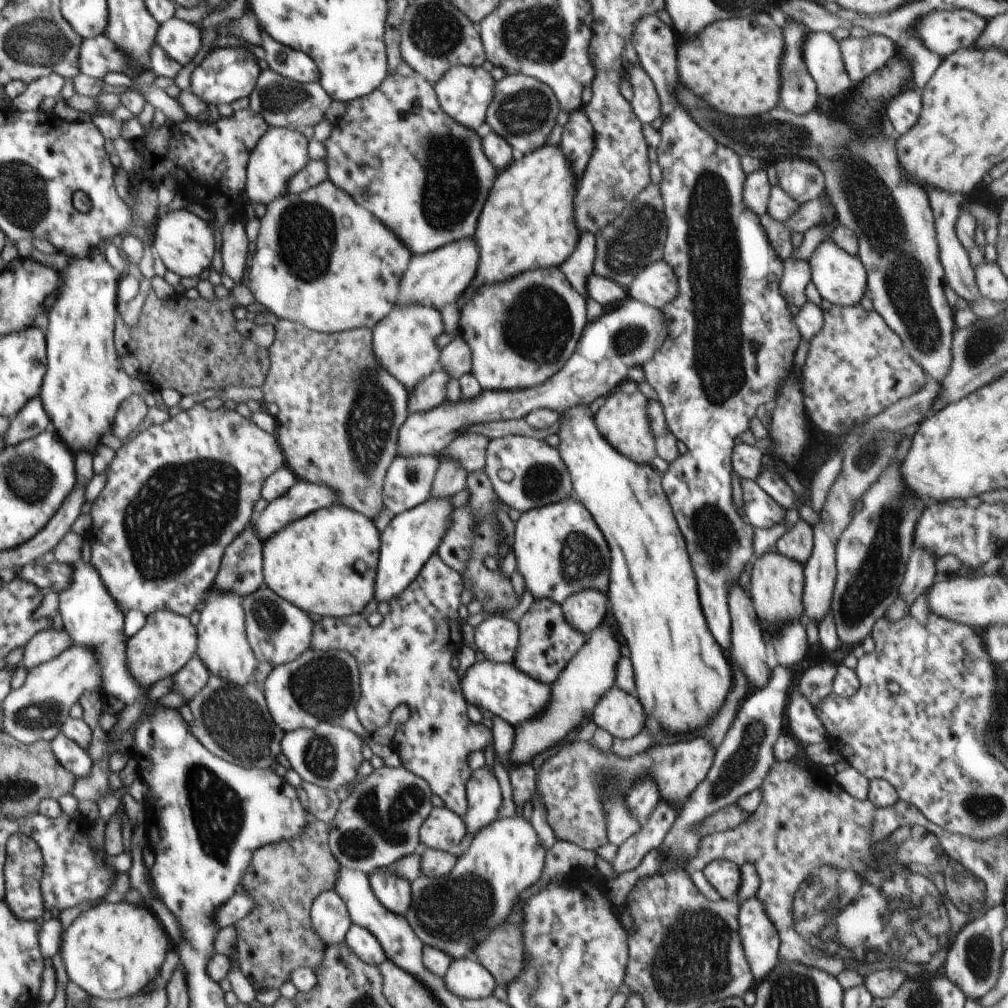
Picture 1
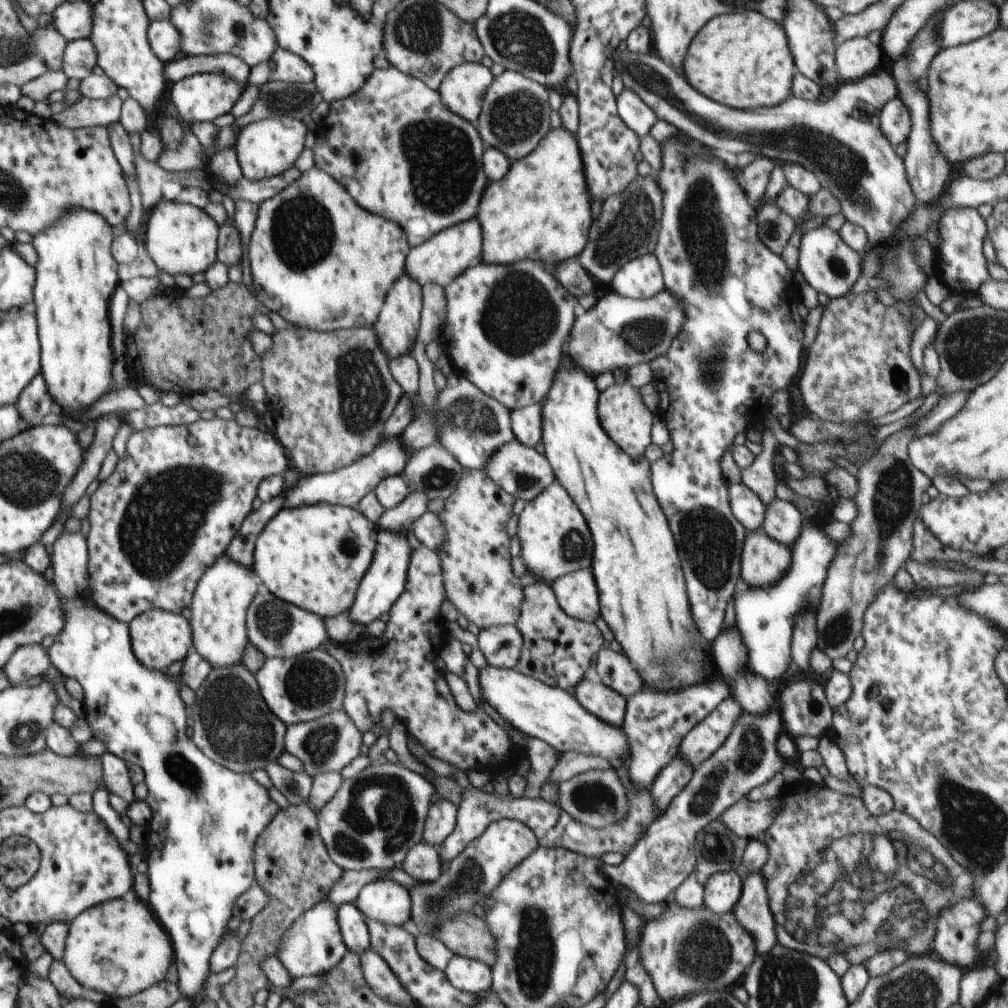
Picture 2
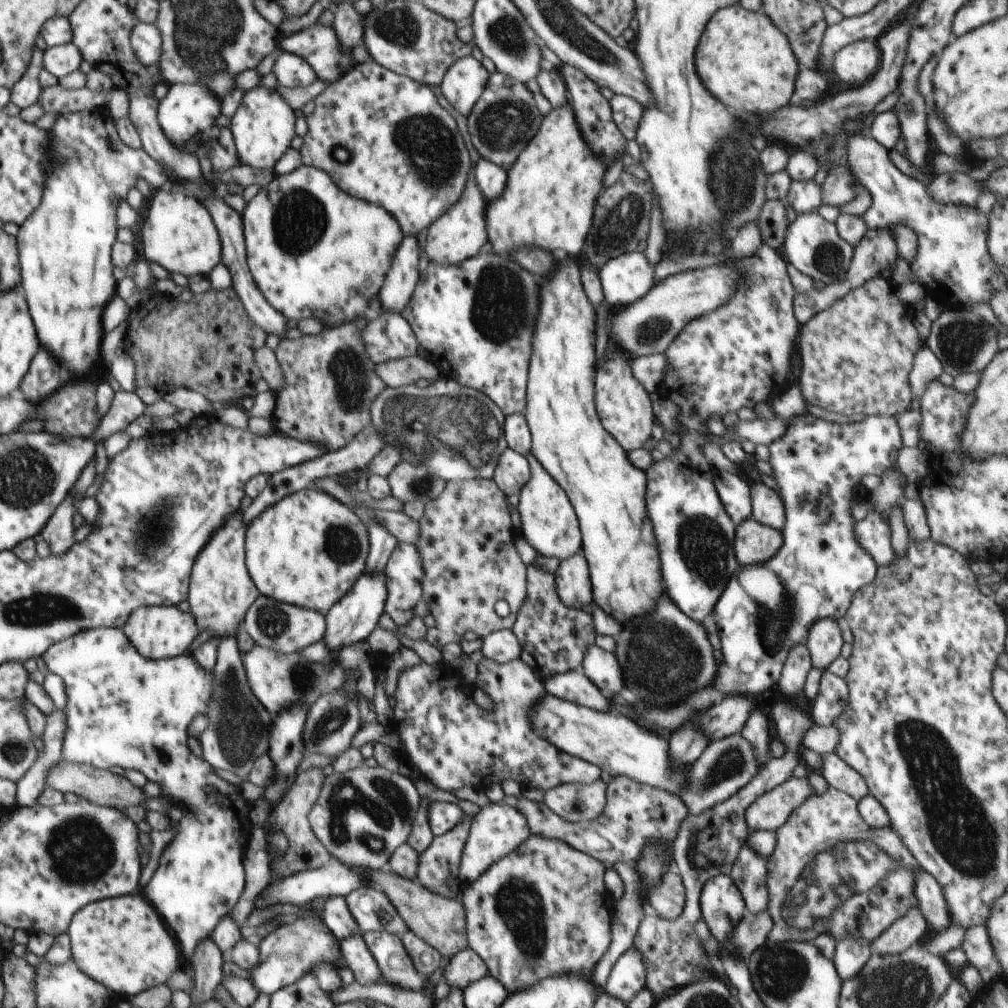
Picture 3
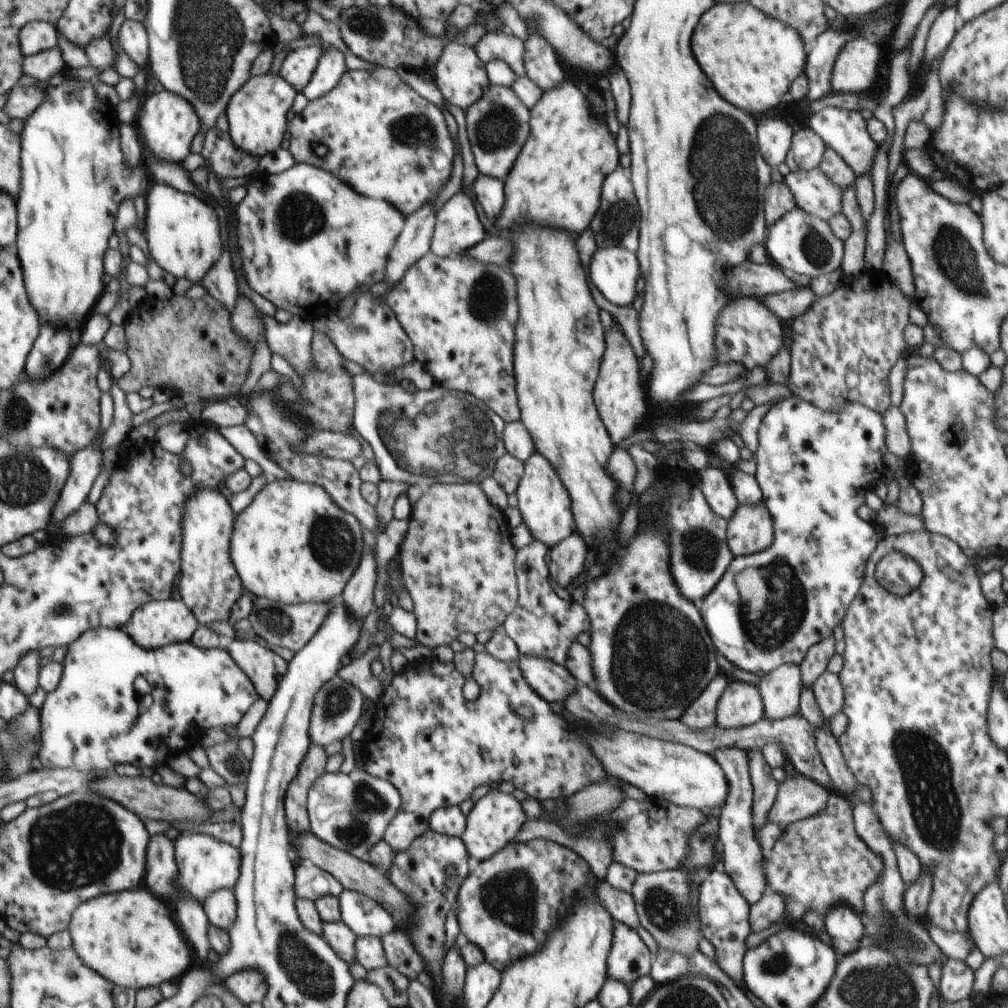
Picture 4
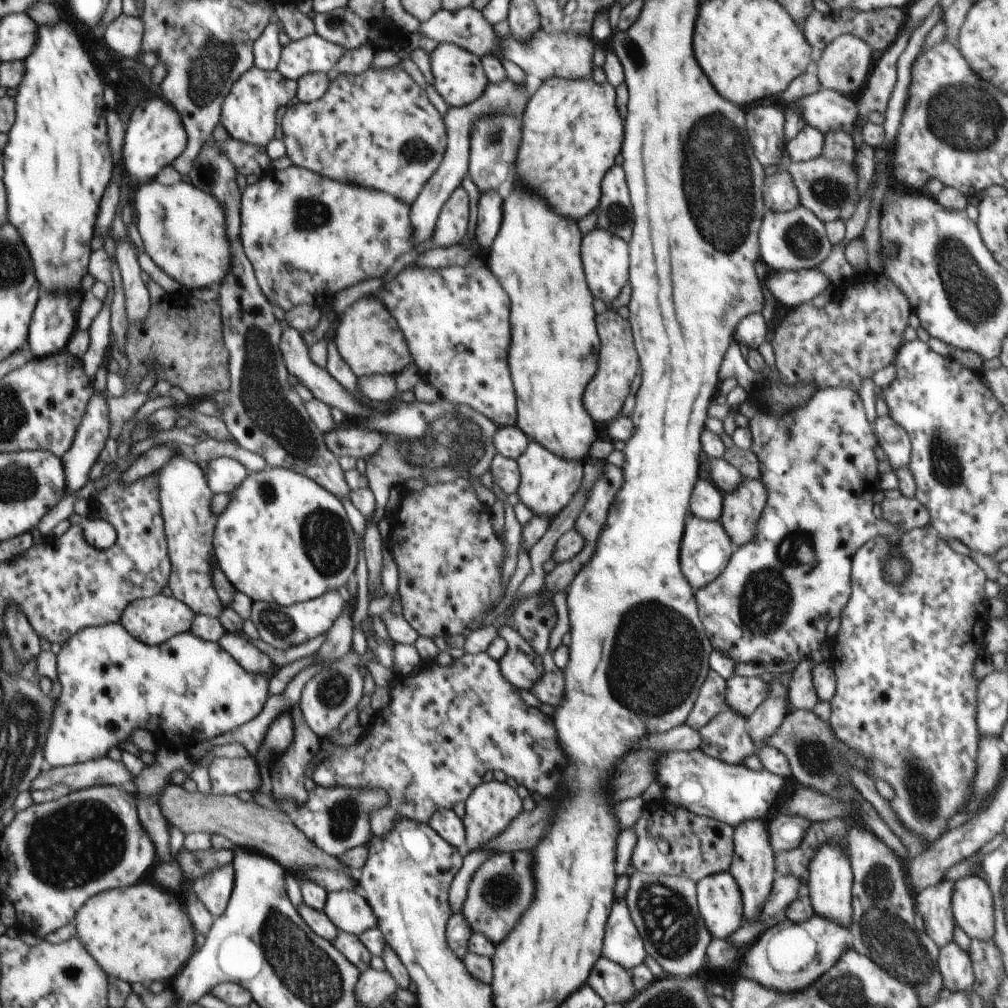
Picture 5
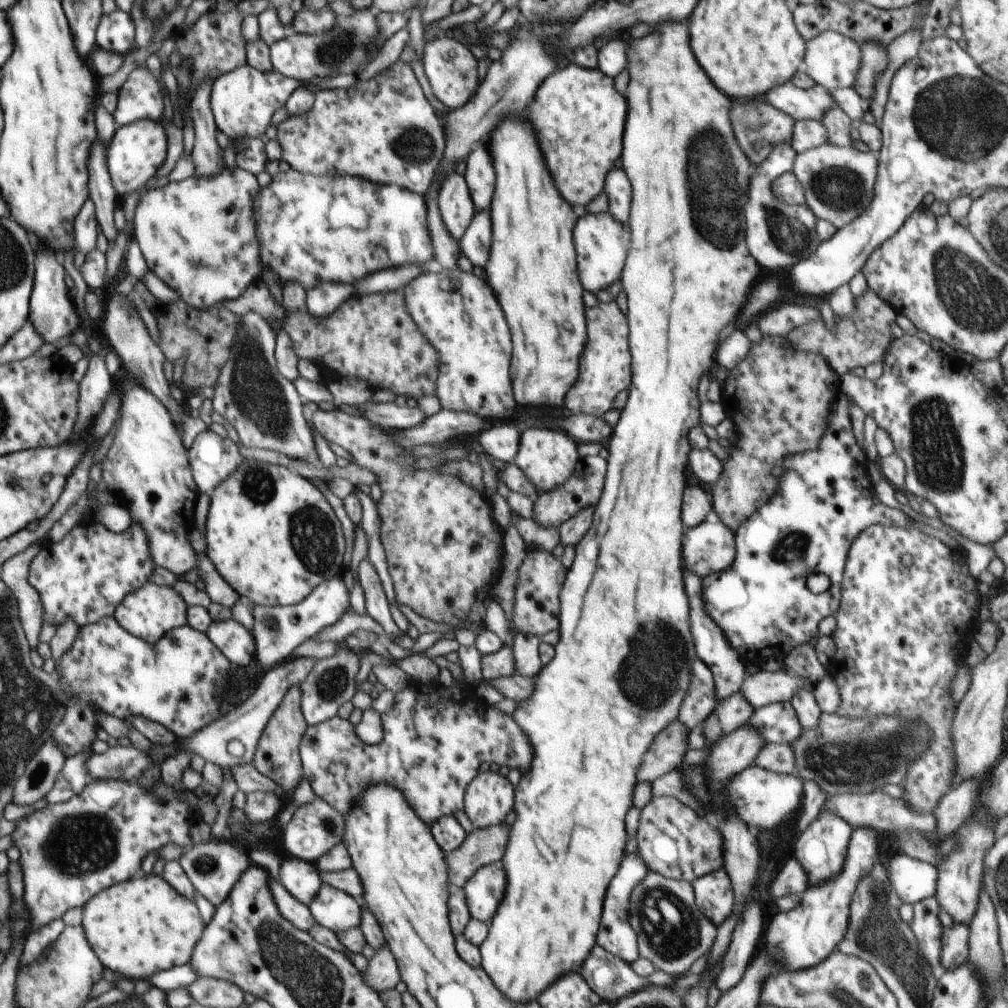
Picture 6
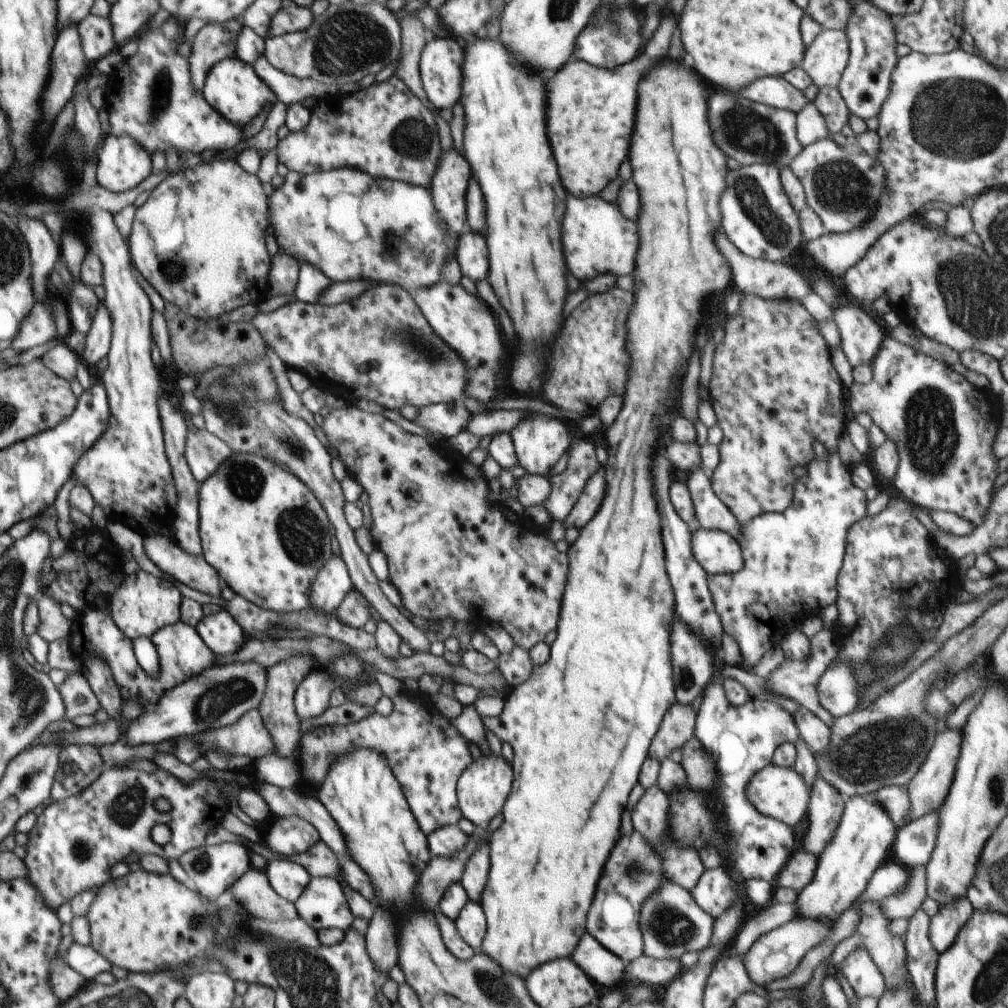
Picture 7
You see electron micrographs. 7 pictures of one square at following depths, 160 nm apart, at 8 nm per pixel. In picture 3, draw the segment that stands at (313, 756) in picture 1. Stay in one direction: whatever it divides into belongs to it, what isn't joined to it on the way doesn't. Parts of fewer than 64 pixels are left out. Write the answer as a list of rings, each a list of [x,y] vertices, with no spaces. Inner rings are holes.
[[[340,688],[335,693],[324,693],[319,696],[309,708],[302,729],[302,742],[308,754],[324,755],[336,760],[350,748],[352,738],[361,727],[358,705],[347,698]]]

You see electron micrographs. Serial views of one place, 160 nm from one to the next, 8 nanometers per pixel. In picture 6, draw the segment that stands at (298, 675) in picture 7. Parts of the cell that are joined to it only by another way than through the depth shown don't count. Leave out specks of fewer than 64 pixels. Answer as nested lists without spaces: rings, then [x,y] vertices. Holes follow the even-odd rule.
[[[289,688],[286,696],[271,714],[267,727],[258,741],[253,765],[264,775],[273,780],[286,793],[292,793],[303,779],[303,766],[299,751],[301,740],[308,724],[301,711],[301,688]]]

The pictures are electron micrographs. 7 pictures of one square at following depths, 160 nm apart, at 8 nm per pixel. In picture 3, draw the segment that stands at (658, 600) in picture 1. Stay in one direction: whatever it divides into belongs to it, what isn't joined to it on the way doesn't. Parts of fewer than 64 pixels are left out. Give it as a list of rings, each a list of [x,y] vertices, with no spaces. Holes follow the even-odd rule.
[[[560,262],[552,280],[542,284],[542,304],[534,332],[534,354],[530,362],[528,400],[525,417],[531,430],[531,452],[544,470],[564,489],[582,528],[582,548],[590,566],[593,602],[620,624],[638,614],[654,610],[656,600],[664,596],[662,572],[654,528],[646,514],[646,474],[636,470],[617,440],[604,430],[594,408],[594,324],[596,314],[582,290],[580,272],[572,262]]]

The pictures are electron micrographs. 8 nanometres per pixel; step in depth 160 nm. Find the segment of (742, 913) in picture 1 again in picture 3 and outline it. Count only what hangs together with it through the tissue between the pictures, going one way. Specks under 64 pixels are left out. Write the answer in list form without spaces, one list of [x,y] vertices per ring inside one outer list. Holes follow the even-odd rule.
[[[747,840],[738,853],[730,876],[740,889],[747,912],[760,914],[767,911],[767,859],[756,854],[747,845]]]

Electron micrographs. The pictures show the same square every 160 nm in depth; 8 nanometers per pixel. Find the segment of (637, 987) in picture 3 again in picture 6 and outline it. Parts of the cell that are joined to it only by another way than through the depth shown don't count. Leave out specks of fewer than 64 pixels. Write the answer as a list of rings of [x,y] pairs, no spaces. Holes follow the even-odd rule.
[[[637,853],[624,856],[618,874],[614,876],[612,884],[608,886],[608,894],[606,894],[603,906],[602,924],[597,932],[597,944],[605,951],[625,960],[629,965],[639,957],[637,934],[629,923],[630,897],[633,888],[647,875],[648,871],[650,871],[649,868]]]

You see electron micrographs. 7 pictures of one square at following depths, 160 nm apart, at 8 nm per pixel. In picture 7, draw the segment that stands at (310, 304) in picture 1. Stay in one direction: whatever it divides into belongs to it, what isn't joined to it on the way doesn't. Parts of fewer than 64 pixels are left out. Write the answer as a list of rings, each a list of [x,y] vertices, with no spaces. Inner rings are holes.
[[[350,167],[309,175],[288,171],[285,181],[267,201],[269,225],[273,227],[279,250],[299,264],[308,263],[319,268],[332,283],[351,280],[392,282],[412,293],[442,280],[445,260],[450,255],[455,256],[457,236],[448,230],[439,217],[430,190],[406,181],[372,178],[370,174]],[[358,220],[364,224],[364,236],[356,242],[354,238],[360,232]]]

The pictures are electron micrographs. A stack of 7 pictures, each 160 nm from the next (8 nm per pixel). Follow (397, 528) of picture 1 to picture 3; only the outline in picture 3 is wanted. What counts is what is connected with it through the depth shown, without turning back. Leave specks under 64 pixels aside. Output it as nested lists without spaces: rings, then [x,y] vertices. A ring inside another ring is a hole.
[[[362,573],[354,586],[327,612],[325,616],[325,633],[323,641],[330,650],[338,651],[344,646],[364,641],[379,625],[380,616],[385,612],[387,601],[387,574]]]

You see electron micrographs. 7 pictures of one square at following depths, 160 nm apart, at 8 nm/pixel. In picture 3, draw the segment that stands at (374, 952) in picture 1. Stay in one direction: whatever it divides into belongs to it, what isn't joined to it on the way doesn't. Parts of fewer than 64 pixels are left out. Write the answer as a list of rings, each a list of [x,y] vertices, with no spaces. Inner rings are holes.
[[[345,897],[328,898],[320,914],[325,925],[339,941],[361,934],[358,923],[354,920]]]

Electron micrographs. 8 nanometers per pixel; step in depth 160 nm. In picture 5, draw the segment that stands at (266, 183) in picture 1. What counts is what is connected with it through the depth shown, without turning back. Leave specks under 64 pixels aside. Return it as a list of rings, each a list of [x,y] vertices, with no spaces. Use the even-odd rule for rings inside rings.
[[[253,66],[232,85],[225,96],[221,106],[221,123],[230,137],[240,142],[266,147],[272,142],[278,126],[278,110],[284,105],[289,106],[294,96],[297,96],[297,81],[287,79],[278,70],[265,71]]]

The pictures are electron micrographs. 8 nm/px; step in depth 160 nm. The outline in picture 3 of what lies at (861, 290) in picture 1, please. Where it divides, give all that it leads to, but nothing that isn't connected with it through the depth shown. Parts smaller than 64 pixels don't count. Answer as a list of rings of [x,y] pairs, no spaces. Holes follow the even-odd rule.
[[[818,212],[798,214],[796,221],[788,225],[783,245],[790,263],[813,281],[820,280],[826,285],[846,276],[855,249],[839,235],[836,225],[826,221]]]

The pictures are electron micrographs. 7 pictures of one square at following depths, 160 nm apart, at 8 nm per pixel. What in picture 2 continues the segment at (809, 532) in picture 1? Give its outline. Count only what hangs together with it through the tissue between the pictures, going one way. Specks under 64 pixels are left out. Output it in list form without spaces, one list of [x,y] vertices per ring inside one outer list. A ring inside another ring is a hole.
[[[776,499],[766,507],[761,531],[772,540],[792,548],[807,521],[791,502]]]

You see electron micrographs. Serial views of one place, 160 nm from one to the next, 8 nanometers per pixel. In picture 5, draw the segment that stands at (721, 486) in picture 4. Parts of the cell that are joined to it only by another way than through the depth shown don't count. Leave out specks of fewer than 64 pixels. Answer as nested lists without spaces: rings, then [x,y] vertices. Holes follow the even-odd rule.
[[[698,479],[689,502],[692,515],[717,521],[723,513],[723,493],[712,480]]]

